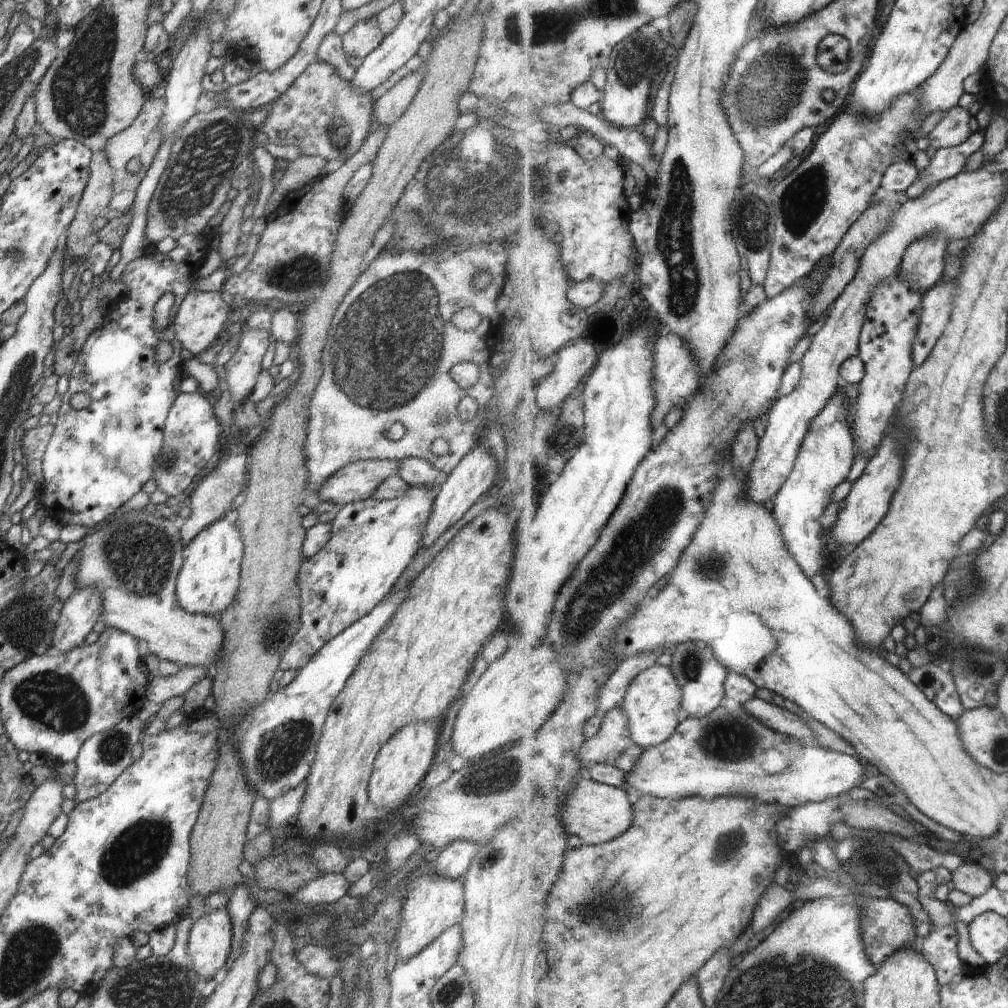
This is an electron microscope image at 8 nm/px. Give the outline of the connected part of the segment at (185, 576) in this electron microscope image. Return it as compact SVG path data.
M218 519L199 532L183 550L184 562L177 576L177 603L189 613L218 619L235 601L238 592L243 542L235 523Z

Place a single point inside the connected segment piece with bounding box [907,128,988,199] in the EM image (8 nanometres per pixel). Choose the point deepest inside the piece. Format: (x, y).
(949, 162)

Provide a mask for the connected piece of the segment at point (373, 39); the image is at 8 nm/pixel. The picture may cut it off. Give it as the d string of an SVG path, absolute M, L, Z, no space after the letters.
M376 18L356 23L341 39L348 56L364 58L380 46L385 37Z

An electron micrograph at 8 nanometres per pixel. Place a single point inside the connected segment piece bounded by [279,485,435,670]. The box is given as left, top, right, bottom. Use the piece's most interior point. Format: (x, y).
(372, 542)

